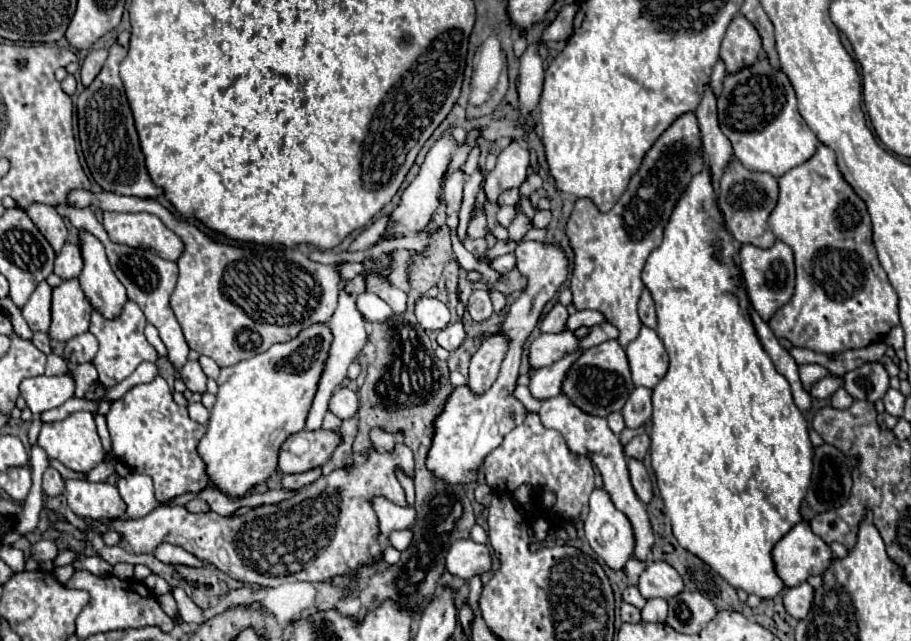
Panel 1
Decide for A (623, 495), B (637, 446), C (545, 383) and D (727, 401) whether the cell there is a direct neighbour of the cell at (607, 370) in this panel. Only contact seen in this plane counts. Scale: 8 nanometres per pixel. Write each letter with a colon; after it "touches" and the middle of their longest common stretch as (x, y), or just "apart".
A: touches (580, 408)
B: apart
C: touches (567, 372)
D: apart

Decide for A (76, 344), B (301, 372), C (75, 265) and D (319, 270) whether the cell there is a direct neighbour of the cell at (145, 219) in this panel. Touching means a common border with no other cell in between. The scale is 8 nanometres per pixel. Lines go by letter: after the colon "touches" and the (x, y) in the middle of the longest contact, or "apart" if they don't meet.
A: apart
B: apart
C: apart
D: touches (160, 221)

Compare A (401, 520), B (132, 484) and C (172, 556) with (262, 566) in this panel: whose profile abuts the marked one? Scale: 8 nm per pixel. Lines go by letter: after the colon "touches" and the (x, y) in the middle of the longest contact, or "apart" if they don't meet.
A: touches (376, 512)
B: touches (144, 516)
C: touches (180, 547)

